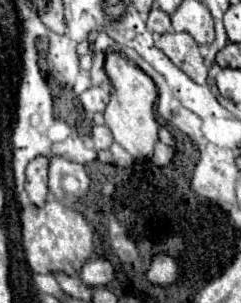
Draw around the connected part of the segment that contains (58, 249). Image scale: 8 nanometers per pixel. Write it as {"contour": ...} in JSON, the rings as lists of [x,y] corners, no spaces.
{"contour":[[[47,200],[41,208],[25,206],[21,212],[21,226],[25,258],[33,272],[63,272],[67,276],[77,276],[81,272],[81,266],[93,256],[93,228],[79,212],[63,206],[57,200]]]}

